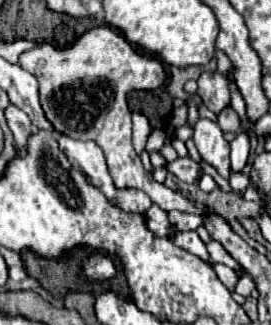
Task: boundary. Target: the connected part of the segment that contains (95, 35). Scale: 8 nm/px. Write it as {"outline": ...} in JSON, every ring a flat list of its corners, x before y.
{"outline":[[96,26,68,48,54,48,50,42,38,42,32,50,20,54,18,64,36,76,40,106,56,132,76,140,92,140,102,148,116,188,142,190,166,212,182,210,198,216,204,214,204,204,174,194,170,188,156,182,152,174,144,170,140,156,132,148,132,120,126,94,130,90,160,88,166,80,160,60,132,48,112,26]]}

